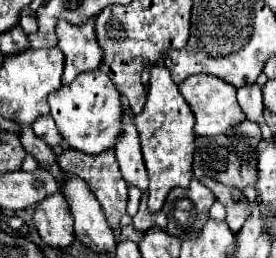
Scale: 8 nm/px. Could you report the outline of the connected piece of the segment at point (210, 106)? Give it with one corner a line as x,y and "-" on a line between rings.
193,74
187,80
179,84
179,92
191,106
195,114
195,134
197,136
215,136
219,132
225,132
227,128
239,124
239,120
245,120
245,114
235,98
235,86
227,84
225,80
219,80
211,74

